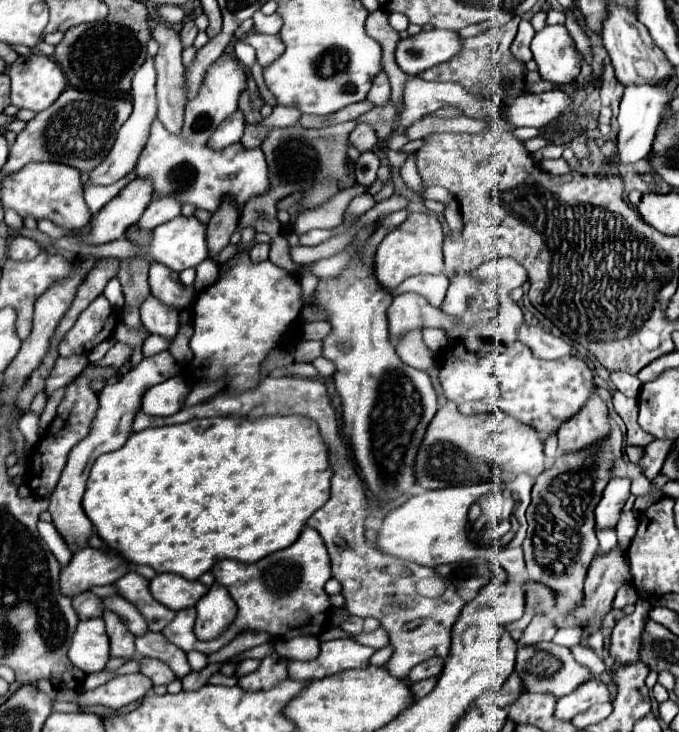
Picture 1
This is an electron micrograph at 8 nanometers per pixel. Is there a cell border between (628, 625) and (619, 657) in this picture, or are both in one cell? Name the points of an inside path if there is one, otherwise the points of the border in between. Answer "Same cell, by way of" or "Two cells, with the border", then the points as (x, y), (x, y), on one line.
Same cell, by way of (626, 651)

